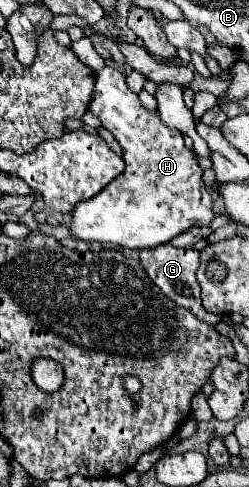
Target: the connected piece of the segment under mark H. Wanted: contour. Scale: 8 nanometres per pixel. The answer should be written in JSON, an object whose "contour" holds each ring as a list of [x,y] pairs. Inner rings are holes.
{"contour":[[[106,65],[102,71],[96,73],[94,97],[92,97],[92,103],[90,103],[88,111],[94,113],[94,115],[102,121],[102,127],[108,129],[108,131],[114,135],[114,139],[120,143],[120,147],[122,147],[122,151],[124,151],[122,157],[124,157],[124,161],[126,161],[126,169],[120,173],[120,177],[116,177],[116,179],[114,179],[104,191],[100,191],[96,197],[78,203],[76,209],[72,209],[72,213],[70,213],[70,215],[72,215],[72,221],[70,221],[70,227],[68,227],[68,229],[70,229],[70,235],[72,235],[74,239],[78,239],[78,241],[88,241],[88,243],[92,243],[92,241],[114,243],[114,245],[120,245],[120,247],[126,247],[126,249],[142,249],[142,247],[156,247],[156,245],[168,243],[170,239],[174,239],[176,235],[188,231],[190,227],[202,227],[202,225],[208,225],[208,223],[212,221],[212,217],[214,217],[214,211],[212,211],[212,195],[210,195],[210,191],[204,187],[202,169],[198,167],[198,163],[196,163],[196,159],[194,159],[194,151],[190,151],[190,149],[184,147],[184,139],[182,139],[182,133],[180,133],[180,131],[166,127],[166,125],[160,121],[160,117],[158,117],[156,111],[150,113],[150,111],[146,111],[146,109],[142,107],[138,95],[128,89],[128,85],[126,85],[126,75],[124,75],[124,73],[120,73],[116,67],[110,67],[110,65]]]}

